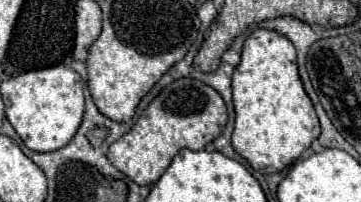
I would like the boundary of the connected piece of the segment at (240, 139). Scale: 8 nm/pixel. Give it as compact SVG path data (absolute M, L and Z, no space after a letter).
M255 29L245 39L241 61L233 71L233 105L235 105L235 129L231 135L231 145L255 171L261 173L279 173L287 169L293 161L301 157L305 149L309 149L311 141L321 131L313 103L307 97L297 73L295 47L285 35L279 35L277 31Z

